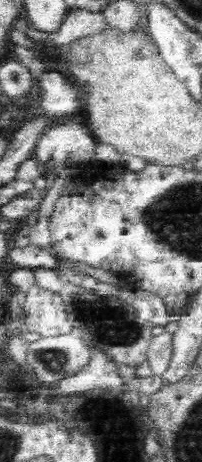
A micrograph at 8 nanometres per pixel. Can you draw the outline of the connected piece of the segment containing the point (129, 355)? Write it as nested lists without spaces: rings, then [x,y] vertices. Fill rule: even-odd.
[[[35,269],[35,282],[42,290],[60,295],[71,332],[78,335],[86,346],[106,355],[116,366],[128,365],[136,369],[146,360],[153,337],[152,328],[148,323],[138,321],[136,309],[131,304],[118,296],[99,296],[96,292],[76,286],[52,269]]]

